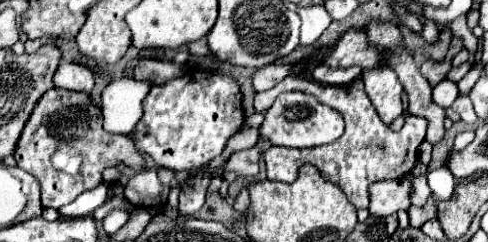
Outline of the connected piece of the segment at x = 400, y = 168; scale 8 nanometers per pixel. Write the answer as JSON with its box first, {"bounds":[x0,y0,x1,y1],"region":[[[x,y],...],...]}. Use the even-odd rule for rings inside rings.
{"bounds":[255,75,427,209],"region":[[[289,75],[283,81],[279,81],[273,89],[257,93],[255,95],[255,111],[265,113],[277,95],[283,91],[303,91],[309,95],[315,95],[321,103],[337,109],[345,117],[345,133],[333,141],[331,145],[323,147],[311,147],[311,149],[291,149],[291,147],[269,147],[265,151],[265,167],[267,167],[267,179],[275,181],[285,181],[291,183],[299,175],[299,167],[305,163],[315,165],[327,181],[337,183],[347,199],[357,207],[357,209],[367,209],[369,207],[369,185],[377,181],[399,179],[405,175],[405,171],[411,171],[417,163],[417,149],[425,139],[427,131],[427,121],[423,117],[413,117],[405,115],[405,125],[401,131],[391,131],[387,125],[379,119],[377,111],[373,109],[365,89],[363,81],[355,79],[353,83],[345,87],[337,85],[323,85],[311,79],[303,79],[297,75]]]}

